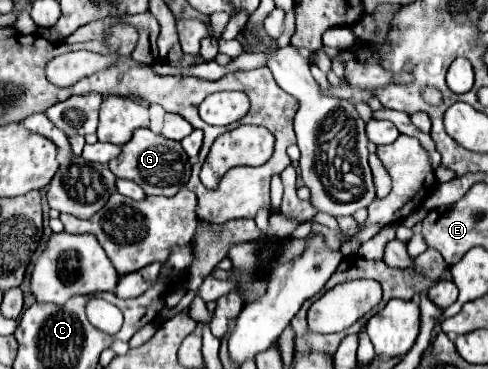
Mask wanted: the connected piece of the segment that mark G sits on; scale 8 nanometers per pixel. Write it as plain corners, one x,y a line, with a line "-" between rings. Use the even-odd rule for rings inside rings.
148,128
136,130
132,140
124,144
122,154
114,158
108,166
118,178
126,178
142,186
146,194
162,194
162,196
174,196
188,182
188,176
190,176
190,162
180,142
154,134

